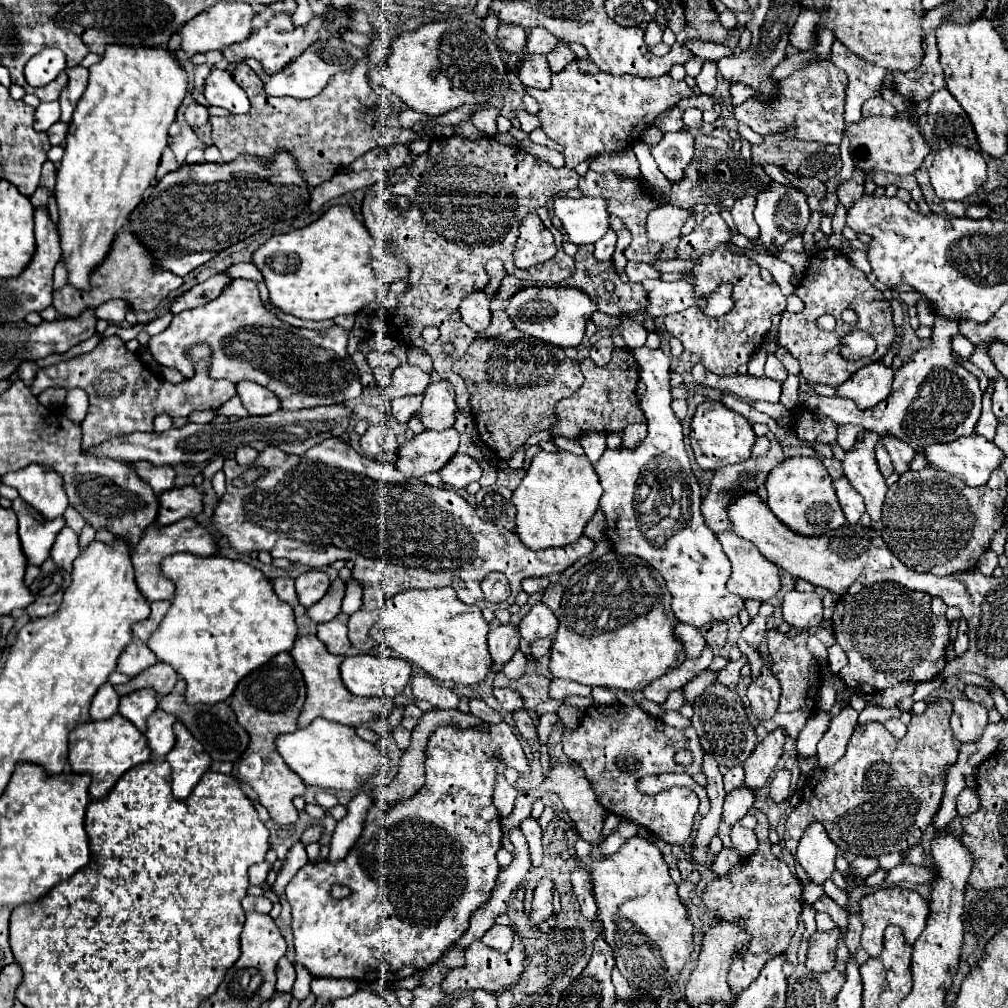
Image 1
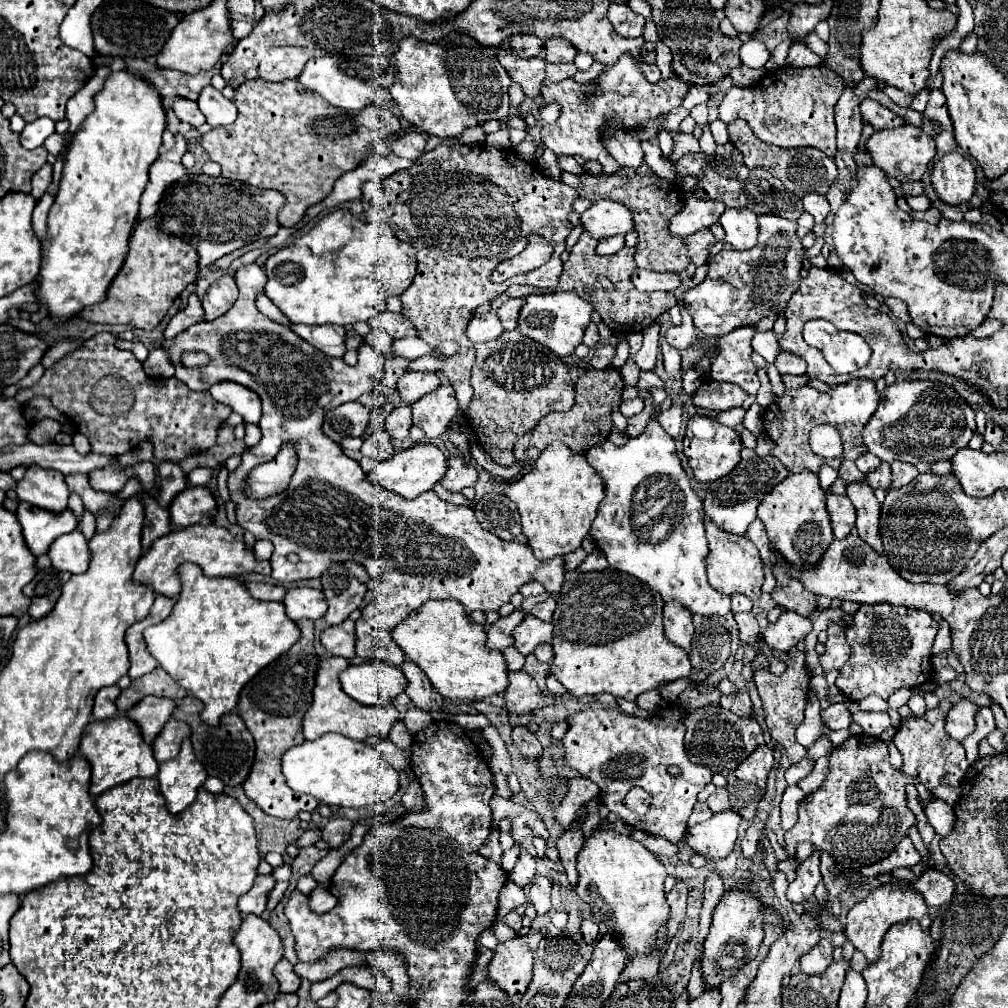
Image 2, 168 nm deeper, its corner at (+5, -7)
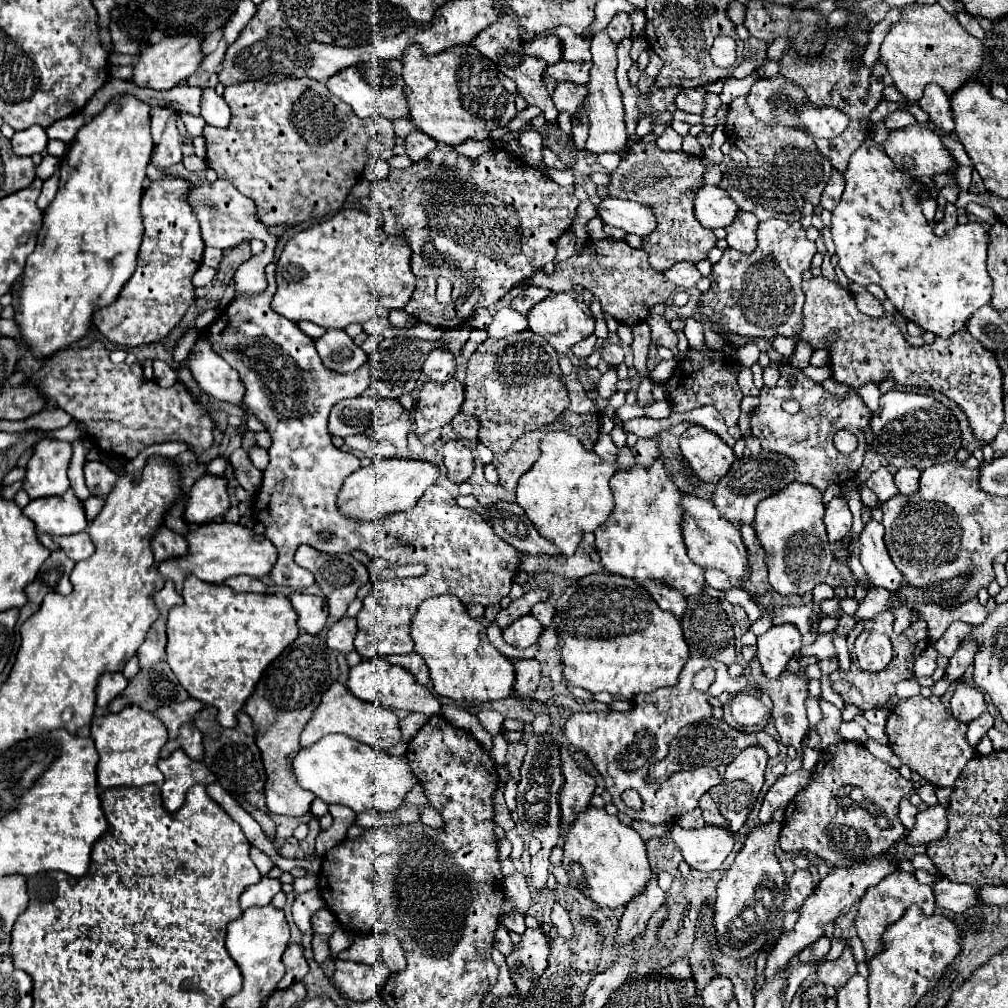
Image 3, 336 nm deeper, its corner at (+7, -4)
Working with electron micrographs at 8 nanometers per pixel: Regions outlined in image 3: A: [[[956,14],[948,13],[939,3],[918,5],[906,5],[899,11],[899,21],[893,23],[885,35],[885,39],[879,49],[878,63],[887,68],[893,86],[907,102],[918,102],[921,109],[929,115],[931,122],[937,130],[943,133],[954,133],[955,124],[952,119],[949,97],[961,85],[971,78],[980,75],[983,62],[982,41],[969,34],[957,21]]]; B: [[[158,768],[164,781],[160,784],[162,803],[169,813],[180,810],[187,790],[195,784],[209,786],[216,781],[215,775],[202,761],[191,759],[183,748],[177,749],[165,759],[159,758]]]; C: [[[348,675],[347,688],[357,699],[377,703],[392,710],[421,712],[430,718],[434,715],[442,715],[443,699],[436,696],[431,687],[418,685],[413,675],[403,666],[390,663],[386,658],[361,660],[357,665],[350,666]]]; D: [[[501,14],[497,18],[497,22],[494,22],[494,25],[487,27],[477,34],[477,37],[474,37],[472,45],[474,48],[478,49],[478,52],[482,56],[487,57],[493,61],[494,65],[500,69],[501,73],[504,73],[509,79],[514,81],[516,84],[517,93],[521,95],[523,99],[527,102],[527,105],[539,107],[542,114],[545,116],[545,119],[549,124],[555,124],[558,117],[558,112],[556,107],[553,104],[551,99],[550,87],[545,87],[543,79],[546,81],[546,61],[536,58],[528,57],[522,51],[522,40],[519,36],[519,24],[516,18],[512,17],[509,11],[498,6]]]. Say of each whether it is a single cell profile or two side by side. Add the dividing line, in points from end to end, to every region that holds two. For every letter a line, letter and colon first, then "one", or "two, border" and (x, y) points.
A: two, border (949, 95), (938, 84), (930, 83), (923, 88), (922, 95), (918, 101)
B: one
C: one
D: one

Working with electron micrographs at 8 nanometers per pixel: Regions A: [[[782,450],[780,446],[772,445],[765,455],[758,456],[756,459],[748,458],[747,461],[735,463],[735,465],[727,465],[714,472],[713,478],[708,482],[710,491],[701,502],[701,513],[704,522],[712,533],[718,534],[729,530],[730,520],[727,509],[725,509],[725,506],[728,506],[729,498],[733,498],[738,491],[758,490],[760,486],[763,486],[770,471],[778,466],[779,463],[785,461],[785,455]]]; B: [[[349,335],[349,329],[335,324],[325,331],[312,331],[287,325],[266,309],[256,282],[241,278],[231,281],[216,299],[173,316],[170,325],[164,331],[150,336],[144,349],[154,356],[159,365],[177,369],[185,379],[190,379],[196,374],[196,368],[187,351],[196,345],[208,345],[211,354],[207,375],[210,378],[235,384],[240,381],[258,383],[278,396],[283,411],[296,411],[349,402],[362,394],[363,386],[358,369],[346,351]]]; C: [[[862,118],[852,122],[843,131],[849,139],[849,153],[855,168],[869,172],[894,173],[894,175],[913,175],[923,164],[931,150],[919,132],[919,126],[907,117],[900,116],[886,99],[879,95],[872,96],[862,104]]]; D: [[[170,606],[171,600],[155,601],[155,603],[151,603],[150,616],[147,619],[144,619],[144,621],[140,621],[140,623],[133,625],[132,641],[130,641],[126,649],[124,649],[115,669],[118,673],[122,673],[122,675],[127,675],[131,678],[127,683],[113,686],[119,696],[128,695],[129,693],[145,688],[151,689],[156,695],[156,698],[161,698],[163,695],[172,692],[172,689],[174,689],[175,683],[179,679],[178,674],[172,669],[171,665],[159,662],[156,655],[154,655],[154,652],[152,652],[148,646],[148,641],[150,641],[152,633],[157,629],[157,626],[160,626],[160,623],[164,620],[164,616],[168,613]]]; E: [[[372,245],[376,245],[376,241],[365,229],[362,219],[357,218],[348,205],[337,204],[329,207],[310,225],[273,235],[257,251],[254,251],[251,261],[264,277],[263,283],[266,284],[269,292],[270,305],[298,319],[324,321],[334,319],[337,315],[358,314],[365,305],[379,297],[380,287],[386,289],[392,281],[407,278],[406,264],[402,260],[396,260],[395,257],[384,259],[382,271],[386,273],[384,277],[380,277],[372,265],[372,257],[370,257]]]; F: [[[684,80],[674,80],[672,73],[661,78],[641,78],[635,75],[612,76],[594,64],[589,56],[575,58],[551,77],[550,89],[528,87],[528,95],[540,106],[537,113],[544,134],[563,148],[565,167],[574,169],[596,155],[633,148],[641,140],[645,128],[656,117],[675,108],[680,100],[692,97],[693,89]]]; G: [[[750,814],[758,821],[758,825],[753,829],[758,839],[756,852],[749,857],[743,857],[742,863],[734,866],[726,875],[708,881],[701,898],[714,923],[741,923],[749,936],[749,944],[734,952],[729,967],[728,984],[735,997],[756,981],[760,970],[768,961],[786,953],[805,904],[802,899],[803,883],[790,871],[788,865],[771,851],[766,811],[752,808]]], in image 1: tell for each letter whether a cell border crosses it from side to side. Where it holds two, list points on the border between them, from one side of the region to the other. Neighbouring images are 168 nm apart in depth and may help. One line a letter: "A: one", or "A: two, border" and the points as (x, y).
A: one
B: one
C: two, border (898, 115), (892, 117), (873, 115), (863, 118)
D: two, border (157, 660), (154, 664), (131, 678)
E: one
F: one
G: one

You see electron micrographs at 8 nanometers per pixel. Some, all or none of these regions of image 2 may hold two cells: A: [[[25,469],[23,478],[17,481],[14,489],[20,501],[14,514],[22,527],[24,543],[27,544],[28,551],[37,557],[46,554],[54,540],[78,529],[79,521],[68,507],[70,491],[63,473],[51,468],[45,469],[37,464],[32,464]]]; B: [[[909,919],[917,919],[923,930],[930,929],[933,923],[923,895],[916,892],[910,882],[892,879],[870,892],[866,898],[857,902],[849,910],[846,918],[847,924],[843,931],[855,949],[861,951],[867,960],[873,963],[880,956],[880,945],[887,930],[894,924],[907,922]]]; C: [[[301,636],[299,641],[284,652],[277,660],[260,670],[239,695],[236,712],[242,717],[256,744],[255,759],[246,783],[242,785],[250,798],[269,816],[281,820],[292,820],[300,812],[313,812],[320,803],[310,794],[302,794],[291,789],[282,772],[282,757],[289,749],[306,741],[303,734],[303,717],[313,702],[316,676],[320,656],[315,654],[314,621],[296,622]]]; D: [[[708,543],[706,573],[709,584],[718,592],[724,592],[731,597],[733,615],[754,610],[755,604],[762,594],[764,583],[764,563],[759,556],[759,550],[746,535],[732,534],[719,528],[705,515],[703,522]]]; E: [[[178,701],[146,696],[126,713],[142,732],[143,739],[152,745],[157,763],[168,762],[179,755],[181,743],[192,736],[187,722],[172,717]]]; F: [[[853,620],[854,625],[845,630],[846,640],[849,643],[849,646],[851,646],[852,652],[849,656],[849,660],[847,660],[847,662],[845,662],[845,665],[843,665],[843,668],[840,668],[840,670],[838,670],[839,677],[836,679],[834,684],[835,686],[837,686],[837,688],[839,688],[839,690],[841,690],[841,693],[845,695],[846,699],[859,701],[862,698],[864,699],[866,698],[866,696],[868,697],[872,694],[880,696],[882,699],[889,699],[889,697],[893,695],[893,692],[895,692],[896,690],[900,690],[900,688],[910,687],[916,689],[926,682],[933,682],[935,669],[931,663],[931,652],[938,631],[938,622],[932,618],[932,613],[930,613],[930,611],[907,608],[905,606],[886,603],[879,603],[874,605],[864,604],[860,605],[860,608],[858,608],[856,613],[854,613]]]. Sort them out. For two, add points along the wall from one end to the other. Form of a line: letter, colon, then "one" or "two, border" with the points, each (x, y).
A: two, border (20, 502), (27, 501), (35, 506), (56, 512), (60, 512), (67, 507)
B: one
C: one
D: two, border (730, 595), (733, 592), (740, 592), (755, 602)
E: two, border (171, 716), (151, 742), (152, 744)
F: one

